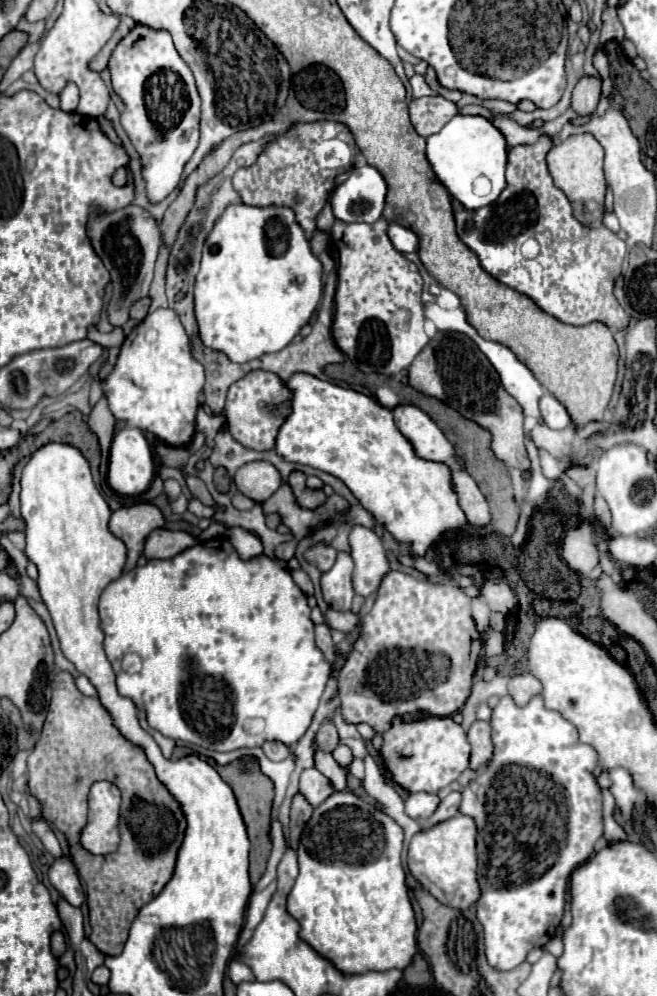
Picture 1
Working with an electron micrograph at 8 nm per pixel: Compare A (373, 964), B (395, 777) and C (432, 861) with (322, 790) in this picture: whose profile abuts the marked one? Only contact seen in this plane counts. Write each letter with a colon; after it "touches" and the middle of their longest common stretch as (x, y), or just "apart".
A: touches (324, 799)
B: apart
C: apart

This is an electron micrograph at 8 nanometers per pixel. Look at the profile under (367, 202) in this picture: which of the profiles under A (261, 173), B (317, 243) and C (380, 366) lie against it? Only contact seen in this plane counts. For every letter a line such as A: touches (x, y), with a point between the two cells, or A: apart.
A: touches (331, 194)
B: apart
C: touches (358, 221)

